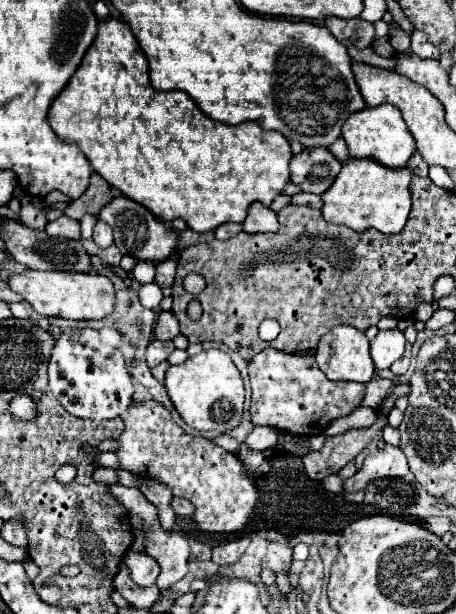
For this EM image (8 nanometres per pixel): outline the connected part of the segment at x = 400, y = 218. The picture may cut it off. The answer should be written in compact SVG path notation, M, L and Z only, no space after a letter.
M351 158L343 164L329 190L321 194L323 218L331 224L343 224L353 230L375 228L383 234L397 234L409 218L409 184L413 176L415 174L411 168L385 170L385 166L377 166L377 162L357 162Z

